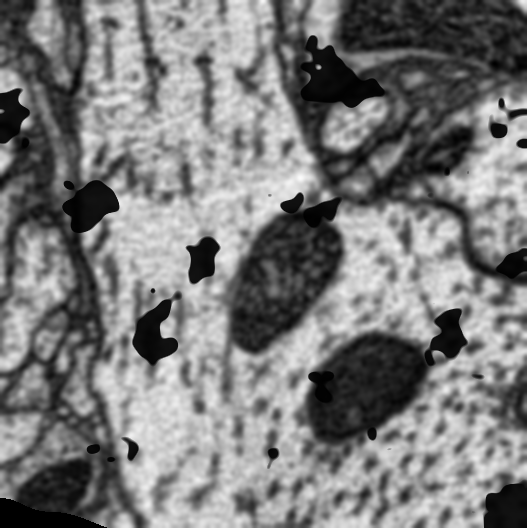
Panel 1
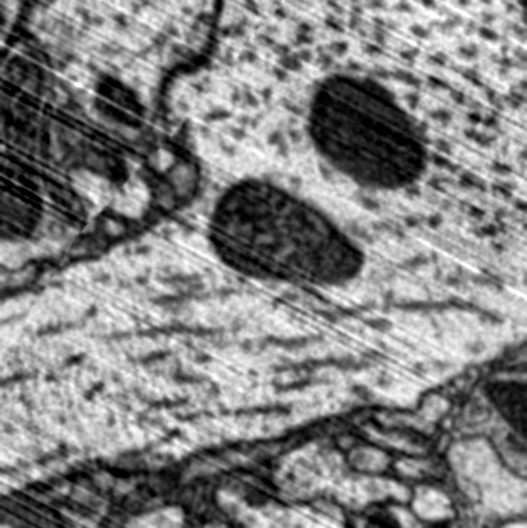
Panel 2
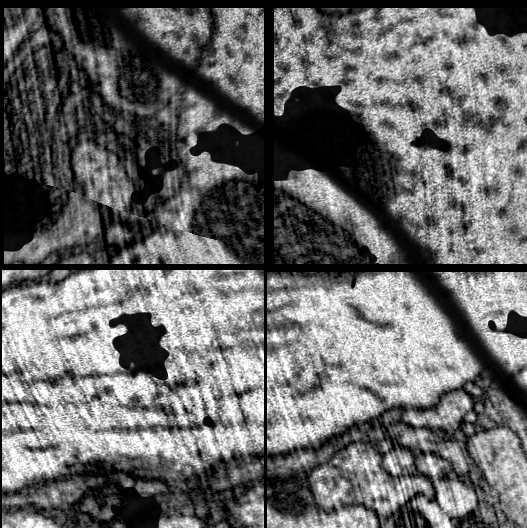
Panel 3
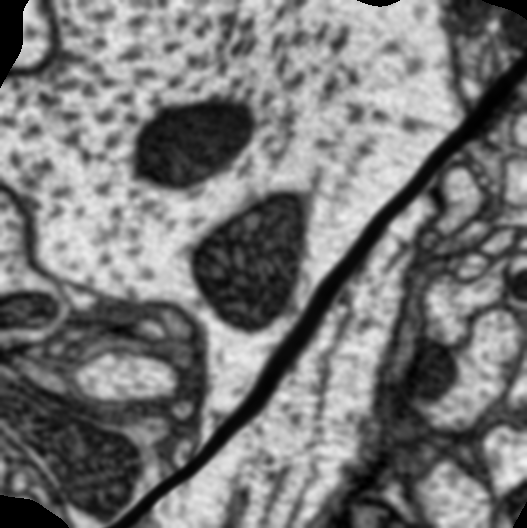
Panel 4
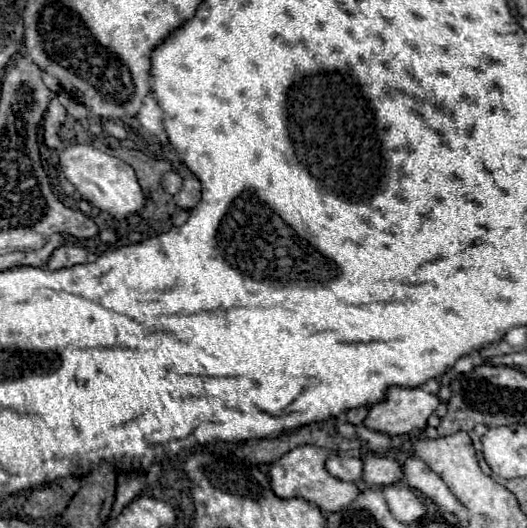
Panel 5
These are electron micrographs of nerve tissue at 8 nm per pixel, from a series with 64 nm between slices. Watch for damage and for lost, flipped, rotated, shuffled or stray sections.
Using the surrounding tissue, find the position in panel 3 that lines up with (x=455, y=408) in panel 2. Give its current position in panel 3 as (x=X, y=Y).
(x=479, y=407)

